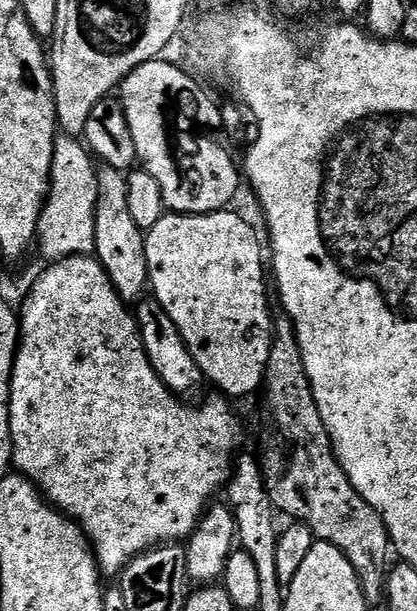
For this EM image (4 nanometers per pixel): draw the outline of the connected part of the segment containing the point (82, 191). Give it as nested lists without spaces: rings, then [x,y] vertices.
[[[57,136],[52,158],[52,183],[48,187],[48,199],[38,221],[36,237],[38,251],[48,261],[72,259],[76,255],[91,256],[94,245],[94,209],[98,195],[96,167],[87,146],[73,136]]]

